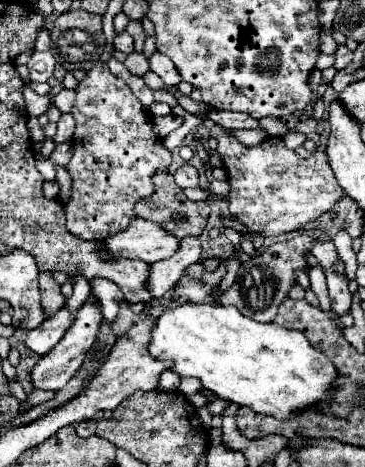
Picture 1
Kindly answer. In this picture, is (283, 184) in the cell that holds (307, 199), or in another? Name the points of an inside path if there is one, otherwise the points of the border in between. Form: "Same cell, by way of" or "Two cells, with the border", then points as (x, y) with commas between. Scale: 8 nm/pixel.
Same cell, by way of (294, 196)

